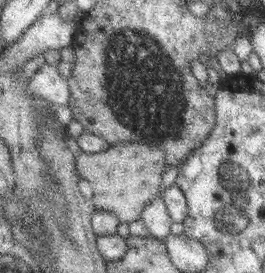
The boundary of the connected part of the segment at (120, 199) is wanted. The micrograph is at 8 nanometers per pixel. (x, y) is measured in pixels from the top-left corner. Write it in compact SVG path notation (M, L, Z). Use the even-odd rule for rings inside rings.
M132 141L118 142L103 152L82 151L77 156L79 174L94 188L92 201L97 209L116 213L121 223L126 224L141 219L148 205L163 194L168 167L168 155L162 147Z

